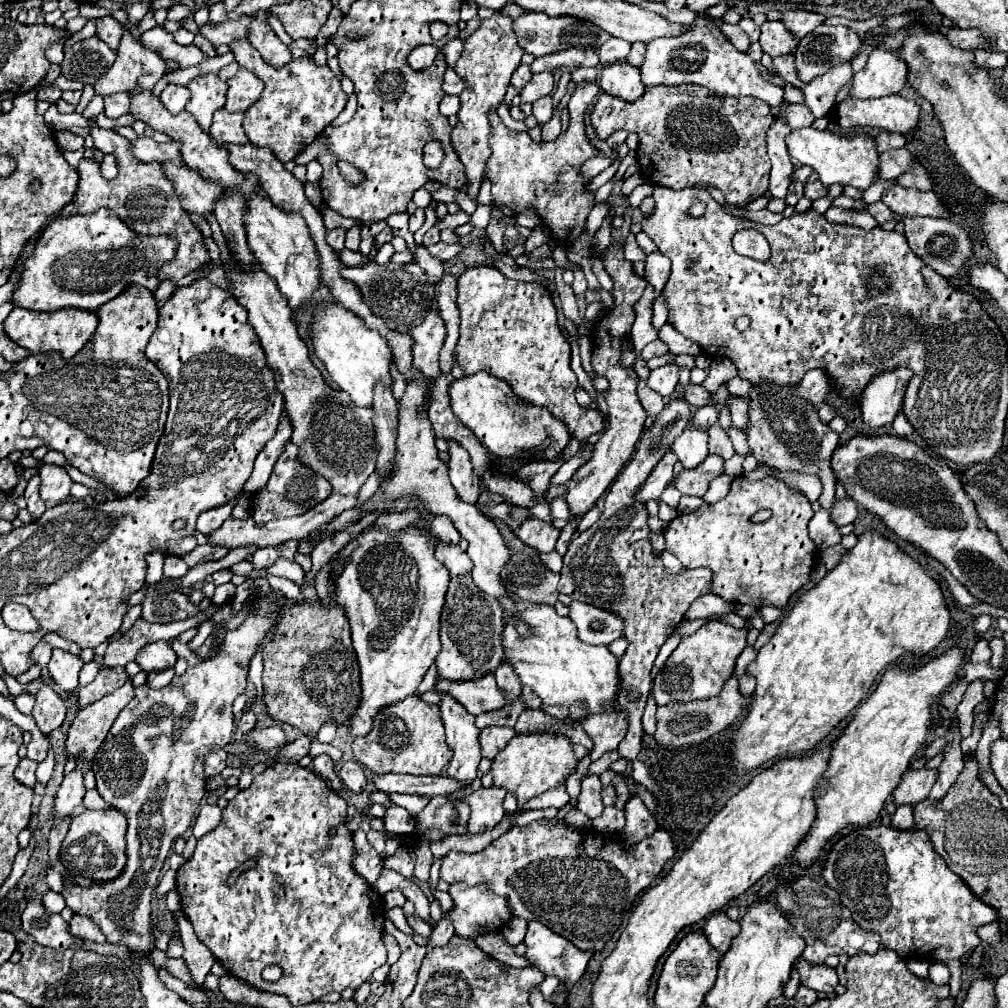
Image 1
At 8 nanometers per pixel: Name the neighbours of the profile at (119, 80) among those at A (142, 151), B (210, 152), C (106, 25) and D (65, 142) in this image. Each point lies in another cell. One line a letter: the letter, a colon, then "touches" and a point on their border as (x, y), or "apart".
A: apart
B: touches (140, 87)
C: touches (122, 33)
D: apart

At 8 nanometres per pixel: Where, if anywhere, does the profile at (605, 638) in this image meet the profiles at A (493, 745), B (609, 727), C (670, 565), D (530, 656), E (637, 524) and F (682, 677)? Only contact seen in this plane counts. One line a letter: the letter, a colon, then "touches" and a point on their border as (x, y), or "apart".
A: apart
B: apart
C: apart
D: touches (581, 639)
E: touches (606, 611)
F: apart

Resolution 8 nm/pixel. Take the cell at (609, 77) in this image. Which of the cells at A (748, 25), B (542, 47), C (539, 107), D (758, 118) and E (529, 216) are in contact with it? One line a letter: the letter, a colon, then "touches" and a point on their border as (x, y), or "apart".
A: apart
B: apart
C: apart
D: touches (625, 99)
E: apart

